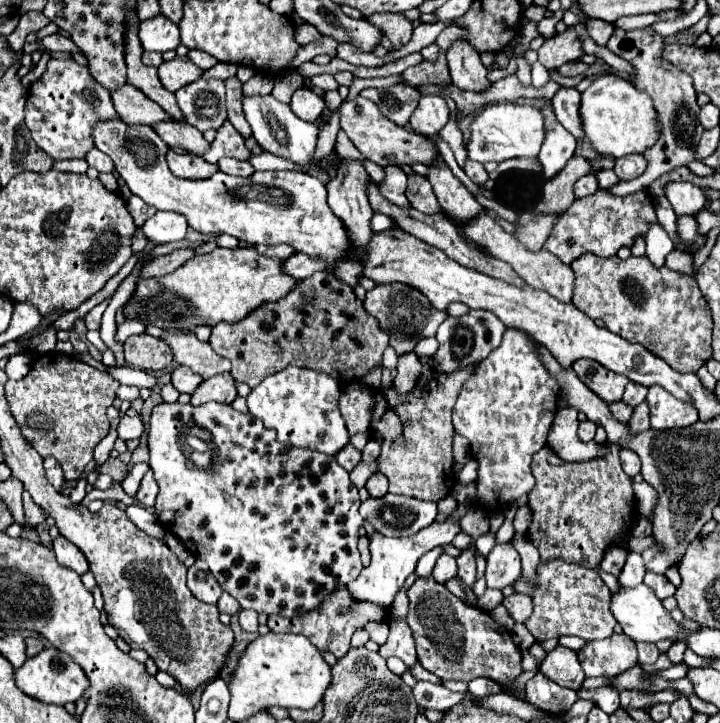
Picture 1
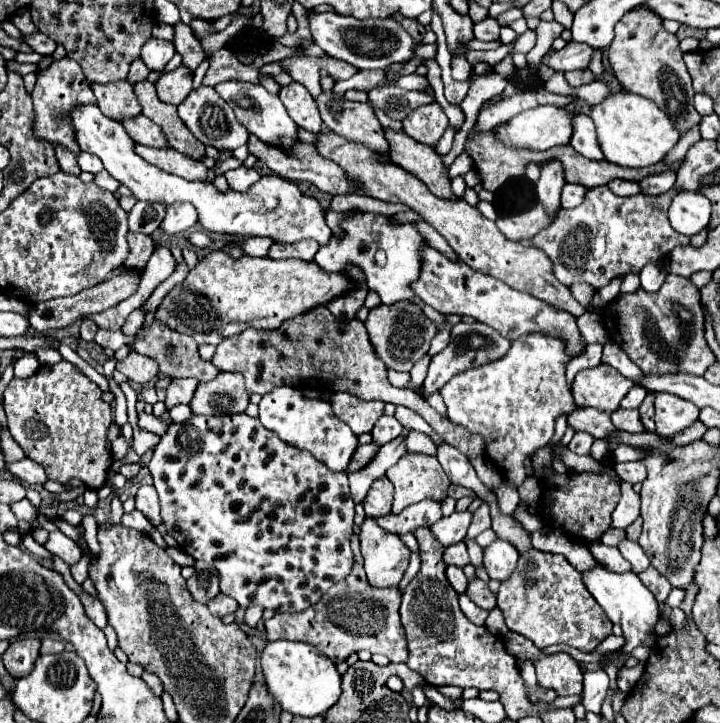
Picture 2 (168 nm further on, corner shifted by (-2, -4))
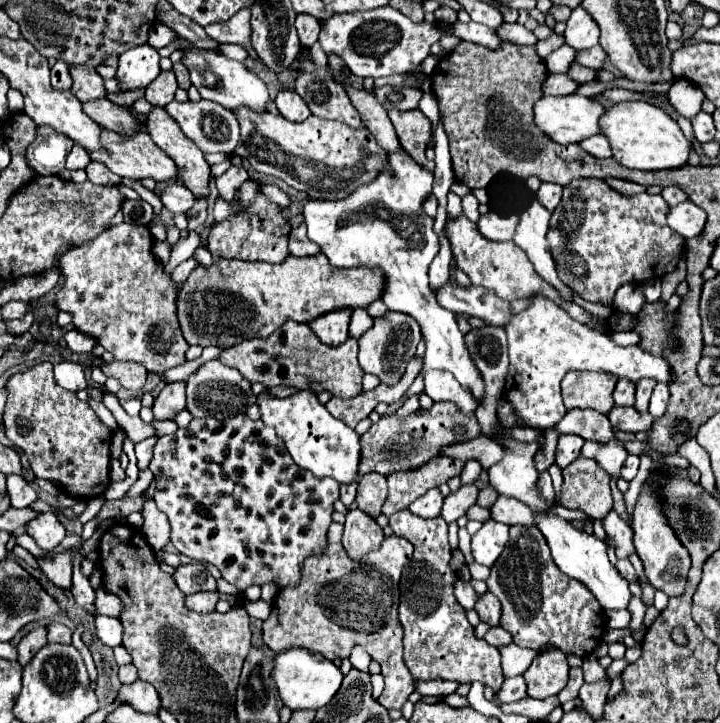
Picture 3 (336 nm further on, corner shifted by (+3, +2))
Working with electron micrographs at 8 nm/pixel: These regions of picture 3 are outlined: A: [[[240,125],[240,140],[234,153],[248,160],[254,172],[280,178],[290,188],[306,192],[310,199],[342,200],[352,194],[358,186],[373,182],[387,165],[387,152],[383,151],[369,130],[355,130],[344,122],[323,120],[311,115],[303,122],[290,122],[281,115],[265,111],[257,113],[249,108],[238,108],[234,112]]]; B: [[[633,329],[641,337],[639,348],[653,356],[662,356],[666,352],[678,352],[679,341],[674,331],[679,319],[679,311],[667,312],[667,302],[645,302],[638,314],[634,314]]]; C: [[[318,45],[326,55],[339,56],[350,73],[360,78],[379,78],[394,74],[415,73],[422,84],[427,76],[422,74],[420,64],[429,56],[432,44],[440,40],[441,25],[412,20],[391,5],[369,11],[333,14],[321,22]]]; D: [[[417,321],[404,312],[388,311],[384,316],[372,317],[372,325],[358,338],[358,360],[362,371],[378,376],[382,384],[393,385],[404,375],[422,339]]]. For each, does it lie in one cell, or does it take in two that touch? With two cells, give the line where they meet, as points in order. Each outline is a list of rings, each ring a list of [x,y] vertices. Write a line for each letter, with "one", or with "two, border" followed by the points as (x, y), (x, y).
A: one
B: one
C: one
D: one

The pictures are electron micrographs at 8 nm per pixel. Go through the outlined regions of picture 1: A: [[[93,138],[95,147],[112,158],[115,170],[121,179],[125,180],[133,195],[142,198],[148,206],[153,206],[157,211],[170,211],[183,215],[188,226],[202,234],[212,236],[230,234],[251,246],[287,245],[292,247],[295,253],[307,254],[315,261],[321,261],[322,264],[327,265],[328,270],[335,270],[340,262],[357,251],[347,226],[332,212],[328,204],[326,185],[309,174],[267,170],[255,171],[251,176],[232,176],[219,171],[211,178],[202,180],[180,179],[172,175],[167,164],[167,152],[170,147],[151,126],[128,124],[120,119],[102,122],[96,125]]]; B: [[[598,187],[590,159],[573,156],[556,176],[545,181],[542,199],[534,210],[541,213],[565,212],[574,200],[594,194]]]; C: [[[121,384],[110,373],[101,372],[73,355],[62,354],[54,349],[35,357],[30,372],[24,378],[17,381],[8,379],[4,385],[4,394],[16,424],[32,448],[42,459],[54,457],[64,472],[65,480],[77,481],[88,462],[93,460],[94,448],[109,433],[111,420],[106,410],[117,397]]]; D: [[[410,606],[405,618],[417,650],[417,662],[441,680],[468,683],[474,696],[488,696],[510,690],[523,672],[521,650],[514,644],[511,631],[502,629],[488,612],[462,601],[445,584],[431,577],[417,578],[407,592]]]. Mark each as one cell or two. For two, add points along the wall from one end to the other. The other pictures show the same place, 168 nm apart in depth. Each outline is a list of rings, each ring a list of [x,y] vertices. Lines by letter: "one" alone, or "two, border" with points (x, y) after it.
A: one
B: two, border (592, 173), (586, 173), (574, 183), (573, 194), (576, 199)
C: one
D: two, border (469, 683), (478, 676), (484, 676), (496, 681), (504, 689)

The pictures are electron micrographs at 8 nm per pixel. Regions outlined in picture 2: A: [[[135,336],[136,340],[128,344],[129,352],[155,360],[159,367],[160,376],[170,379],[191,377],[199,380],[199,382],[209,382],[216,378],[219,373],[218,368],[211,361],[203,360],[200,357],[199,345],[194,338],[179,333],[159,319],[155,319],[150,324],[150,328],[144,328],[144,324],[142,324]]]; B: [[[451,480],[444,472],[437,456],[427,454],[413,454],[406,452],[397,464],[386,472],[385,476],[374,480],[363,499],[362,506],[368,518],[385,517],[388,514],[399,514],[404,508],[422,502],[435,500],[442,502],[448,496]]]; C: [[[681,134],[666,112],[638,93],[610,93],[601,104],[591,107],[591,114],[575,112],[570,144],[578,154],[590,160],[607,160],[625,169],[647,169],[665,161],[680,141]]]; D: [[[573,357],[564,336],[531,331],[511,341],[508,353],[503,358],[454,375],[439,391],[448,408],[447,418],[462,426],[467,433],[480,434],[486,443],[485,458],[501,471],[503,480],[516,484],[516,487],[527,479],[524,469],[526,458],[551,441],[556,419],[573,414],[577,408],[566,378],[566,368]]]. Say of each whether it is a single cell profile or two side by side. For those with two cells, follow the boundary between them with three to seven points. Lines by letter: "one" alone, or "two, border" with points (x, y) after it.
A: one
B: two, border (385, 475), (392, 485), (391, 512)
C: two, border (589, 115), (594, 124), (599, 148), (605, 158)
D: one

